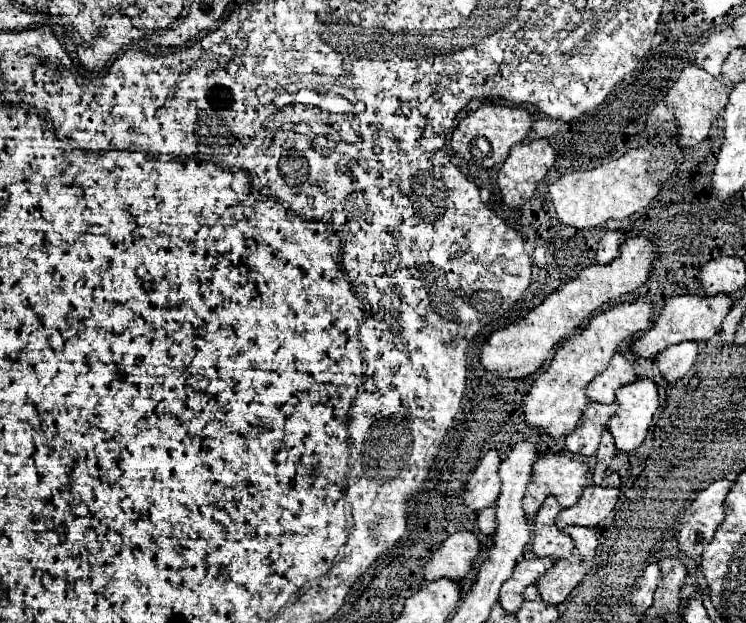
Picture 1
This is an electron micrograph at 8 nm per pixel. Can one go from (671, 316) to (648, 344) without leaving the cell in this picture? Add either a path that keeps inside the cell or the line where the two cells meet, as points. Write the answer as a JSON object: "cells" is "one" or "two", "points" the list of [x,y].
{"cells":"one","points":[[661,329]]}

